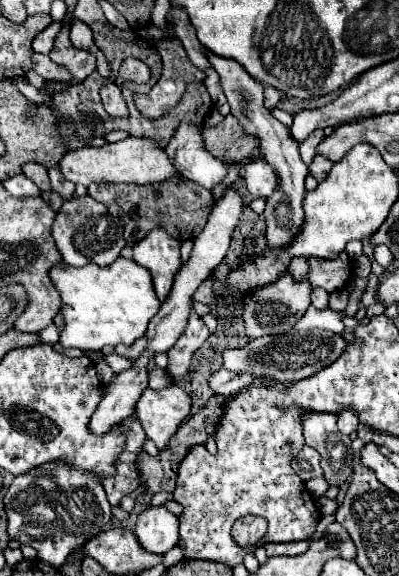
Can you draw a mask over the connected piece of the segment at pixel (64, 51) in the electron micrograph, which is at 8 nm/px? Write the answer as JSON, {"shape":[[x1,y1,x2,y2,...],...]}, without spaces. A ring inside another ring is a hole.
{"shape":[[71,16,64,21,60,33,56,36,54,50,50,52,50,58,56,64,62,64,62,66,70,68,70,72,74,72,74,84,78,84,96,70,96,56,88,50,76,48,70,42,69,34,72,19,74,18]]}

